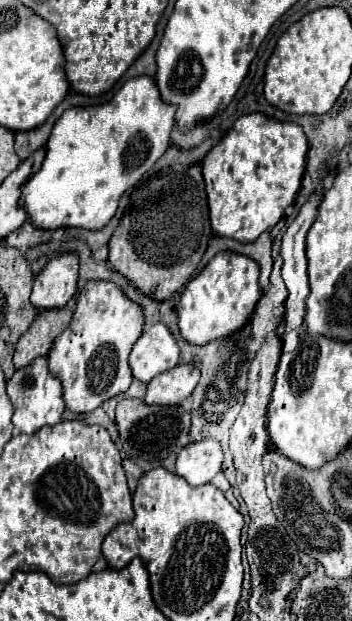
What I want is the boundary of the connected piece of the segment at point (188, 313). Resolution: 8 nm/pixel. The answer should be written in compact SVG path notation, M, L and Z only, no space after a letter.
M221 252L193 278L177 304L181 336L191 344L207 344L243 328L261 298L259 264L243 254Z

